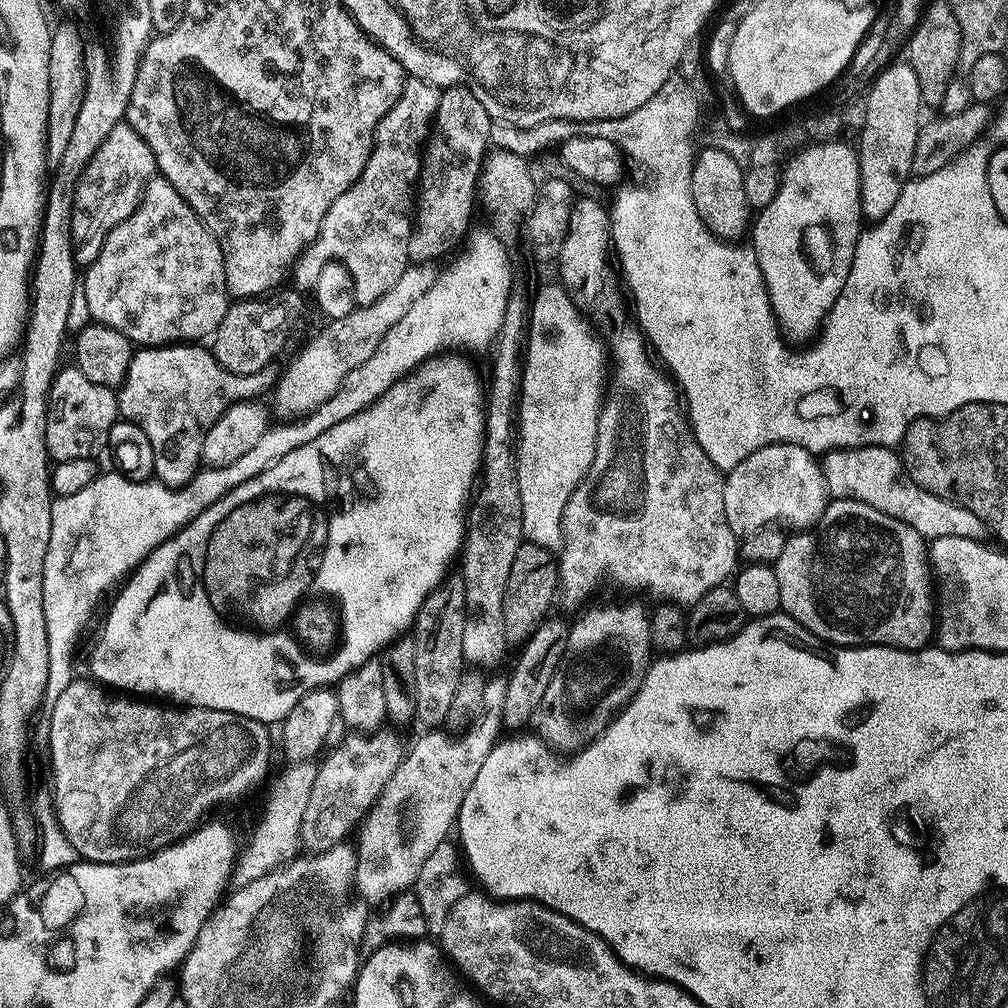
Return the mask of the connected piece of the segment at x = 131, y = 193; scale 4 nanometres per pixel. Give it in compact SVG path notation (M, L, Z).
M126 122L114 126L90 158L74 194L72 244L77 265L93 264L100 256L110 230L130 218L132 211L140 204L145 186L157 172L156 159L144 139Z

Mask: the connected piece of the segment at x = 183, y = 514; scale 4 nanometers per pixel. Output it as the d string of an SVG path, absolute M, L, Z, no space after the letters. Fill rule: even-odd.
M330 397L303 418L280 422L277 428L270 426L261 440L238 458L238 462L230 462L230 466L221 468L205 467L182 488L168 488L152 480L134 482L109 470L105 476L104 473L97 475L86 490L53 499L52 529L43 575L43 605L50 652L47 695L57 700L62 690L70 686L74 679L72 655L76 652L76 635L87 626L96 603L115 580L123 581L158 545L175 536L227 492L242 486L242 482L250 482L250 478L262 474L262 470L270 470L270 466L286 458L290 450L314 442L318 434L326 434L330 426L338 426L338 422L350 418L350 410L342 408L344 404Z

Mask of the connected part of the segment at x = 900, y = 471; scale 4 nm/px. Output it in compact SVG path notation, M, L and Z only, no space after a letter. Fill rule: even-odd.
M835 448L833 452L823 453L822 467L824 485L832 500L857 500L866 506L874 506L874 510L882 510L882 514L913 528L919 536L924 537L925 541L931 542L951 536L983 541L989 535L988 527L982 522L982 518L978 518L978 514L970 514L970 510L949 500L938 498L930 494L930 490L922 490L918 482L909 478L903 459L891 448Z

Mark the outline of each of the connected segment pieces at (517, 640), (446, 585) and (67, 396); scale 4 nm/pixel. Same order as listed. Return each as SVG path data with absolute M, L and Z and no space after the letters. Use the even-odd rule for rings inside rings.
M527 542L521 544L518 554L514 558L514 566L510 566L510 578L506 582L506 594L502 606L502 618L506 622L506 638L509 645L523 645L524 641L531 636L532 631L551 613L548 611L552 608L552 599L557 599L560 587L560 571L557 563L557 557L553 553L547 552L542 546Z
M449 575L422 602L414 621L416 649L414 650L414 692L416 703L415 723L436 730L447 721L454 690L458 690L461 674L466 671L462 654L462 630L466 626L466 586L459 575Z
M64 366L59 369L49 390L46 410L46 450L53 461L95 457L96 452L105 451L110 430L117 423L118 396L113 389L98 386L98 382L90 382L90 378L86 378L86 374L82 374L82 370L75 366Z

